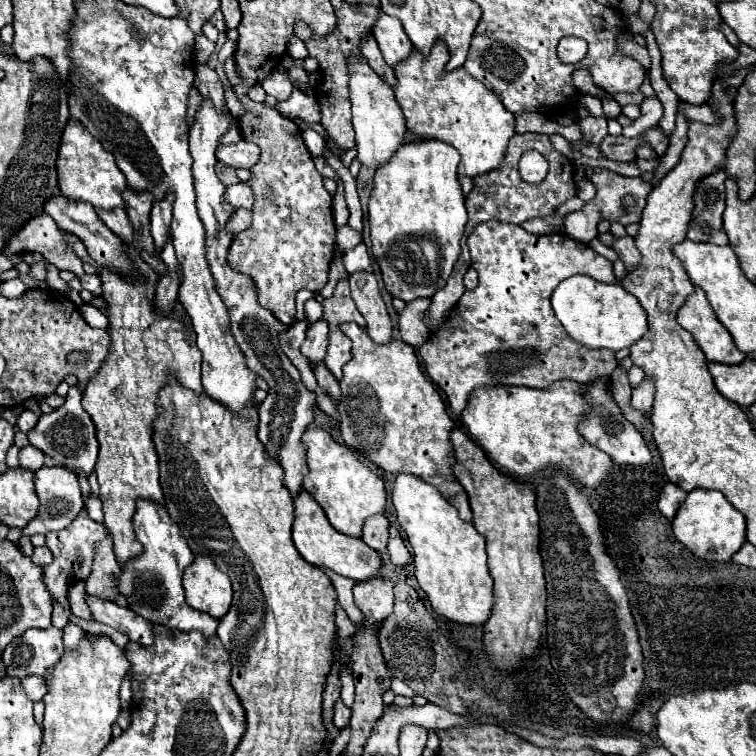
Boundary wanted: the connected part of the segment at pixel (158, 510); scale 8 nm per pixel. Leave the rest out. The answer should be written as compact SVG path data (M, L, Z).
M139 500L135 512L135 534L145 546L145 554L139 560L131 560L129 566L121 568L121 594L127 598L129 608L151 620L155 624L163 624L167 628L177 628L181 632L199 630L207 638L217 634L217 620L209 614L201 614L187 606L181 586L181 576L187 566L193 564L193 552L187 548L183 536L179 536L179 528L171 520L165 506L159 506L151 500Z

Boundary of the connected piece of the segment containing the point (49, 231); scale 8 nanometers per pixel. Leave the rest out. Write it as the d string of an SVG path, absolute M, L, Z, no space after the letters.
M47 214L33 218L33 222L27 224L23 232L19 232L19 236L11 238L11 244L7 244L3 252L9 252L9 254L39 252L47 260L51 260L51 264L57 266L59 270L69 270L77 278L85 276L83 262L71 252L71 248L67 248L67 242L63 240L61 230Z

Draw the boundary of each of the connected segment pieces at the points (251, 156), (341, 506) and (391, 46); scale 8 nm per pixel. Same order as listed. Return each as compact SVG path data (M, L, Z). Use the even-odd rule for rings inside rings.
M239 140L235 144L221 144L217 148L217 160L233 168L249 170L259 160L259 146L247 140Z
M311 424L303 434L303 444L307 446L307 466L309 474L305 476L303 488L317 500L317 504L325 510L329 522L335 530L361 536L363 520L367 516L379 514L385 510L385 486L383 480L359 460L359 456L343 444L337 444L327 430Z
M379 16L379 24L375 24L375 40L379 44L379 50L385 58L385 62L395 68L399 62L403 62L411 54L411 40L407 40L403 26L399 20L391 16Z

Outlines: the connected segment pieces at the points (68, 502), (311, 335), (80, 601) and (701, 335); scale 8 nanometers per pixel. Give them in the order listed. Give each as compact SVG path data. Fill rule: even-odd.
M43 466L43 468L39 468L35 472L35 490L37 490L37 498L39 498L41 506L39 506L37 516L23 528L23 536L63 530L77 518L77 514L83 508L77 476L75 476L75 472L71 472L67 468L61 468L61 466Z
M317 320L307 330L307 340L303 342L303 354L311 360L311 366L321 362L327 352L329 342L329 328L325 320Z
M85 584L71 586L71 612L73 612L73 616L77 616L81 620L93 620L91 610L85 600Z
M695 288L691 298L679 308L677 322L691 332L697 346L703 350L709 362L721 362L737 366L745 360L745 354L737 350L727 328L717 320L709 300L701 288Z

